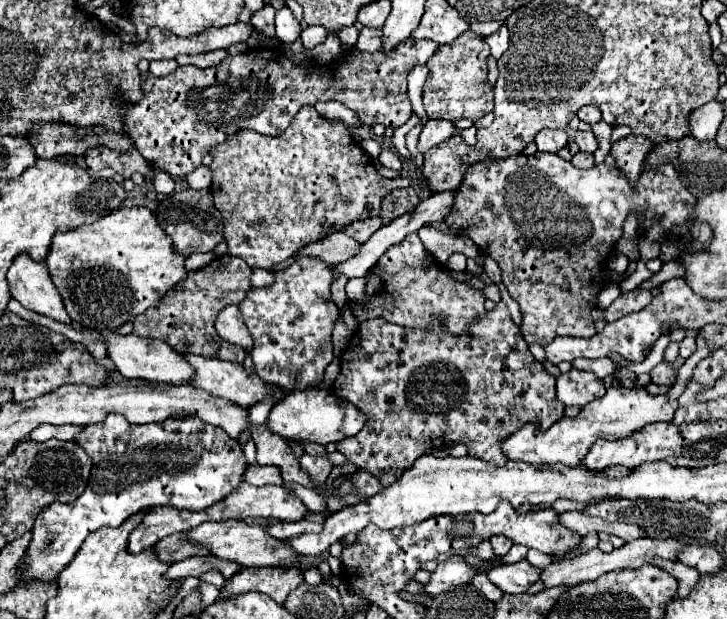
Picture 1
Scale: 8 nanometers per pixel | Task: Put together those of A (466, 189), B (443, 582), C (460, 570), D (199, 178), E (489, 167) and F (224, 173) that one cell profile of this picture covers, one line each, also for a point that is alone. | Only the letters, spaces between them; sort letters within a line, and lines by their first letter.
A E
B C
D
F

